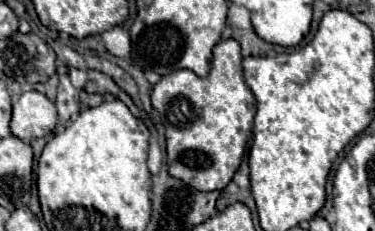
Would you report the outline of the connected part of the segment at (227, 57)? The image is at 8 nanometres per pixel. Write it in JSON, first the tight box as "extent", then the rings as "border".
{"extent":[151,38,257,190],"border":[[[229,38],[213,48],[213,66],[207,78],[199,78],[191,70],[163,76],[153,86],[151,102],[165,126],[169,174],[197,190],[223,190],[241,164],[257,112],[255,96],[243,78],[239,42]]]}

